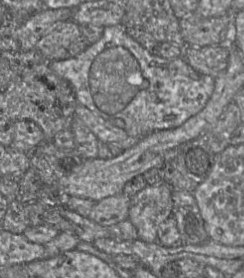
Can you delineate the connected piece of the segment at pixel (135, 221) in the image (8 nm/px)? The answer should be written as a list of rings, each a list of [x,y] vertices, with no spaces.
[[[167,183],[146,185],[131,197],[128,220],[136,227],[139,240],[155,243],[159,226],[172,216],[172,209],[172,188]]]

